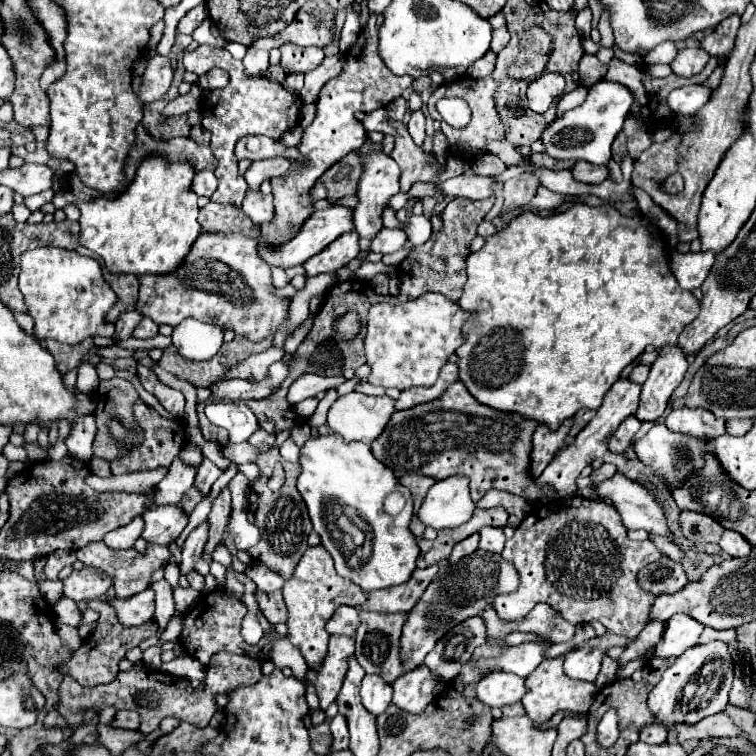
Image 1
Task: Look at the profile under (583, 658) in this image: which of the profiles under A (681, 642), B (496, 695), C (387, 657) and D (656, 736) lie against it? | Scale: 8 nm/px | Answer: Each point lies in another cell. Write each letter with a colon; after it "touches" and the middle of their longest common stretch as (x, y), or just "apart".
A: apart
B: apart
C: apart
D: apart

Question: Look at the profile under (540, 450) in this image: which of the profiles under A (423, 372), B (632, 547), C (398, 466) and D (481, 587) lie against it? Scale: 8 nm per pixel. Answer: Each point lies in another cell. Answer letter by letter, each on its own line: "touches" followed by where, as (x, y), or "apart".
A: apart
B: apart
C: touches (531, 453)
D: apart

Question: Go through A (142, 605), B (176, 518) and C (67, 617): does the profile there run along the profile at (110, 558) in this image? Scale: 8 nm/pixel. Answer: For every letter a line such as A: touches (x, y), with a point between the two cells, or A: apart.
A: touches (132, 594)
B: touches (157, 543)
C: apart

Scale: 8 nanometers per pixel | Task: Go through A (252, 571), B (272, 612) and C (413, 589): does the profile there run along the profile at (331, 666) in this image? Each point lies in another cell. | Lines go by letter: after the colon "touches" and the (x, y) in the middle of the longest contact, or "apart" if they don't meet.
A: apart
B: apart
C: apart

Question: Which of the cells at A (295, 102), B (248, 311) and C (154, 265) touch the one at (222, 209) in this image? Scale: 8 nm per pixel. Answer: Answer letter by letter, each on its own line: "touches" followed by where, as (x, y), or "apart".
A: touches (226, 203)
B: touches (233, 233)
C: touches (199, 221)

